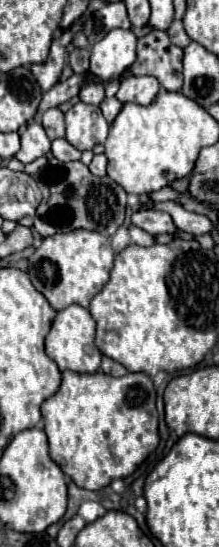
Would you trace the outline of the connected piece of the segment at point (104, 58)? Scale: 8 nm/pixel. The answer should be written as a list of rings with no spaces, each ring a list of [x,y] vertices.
[[[125,29],[109,31],[101,41],[89,47],[93,75],[99,75],[103,81],[123,73],[135,61],[135,43],[137,37]]]

